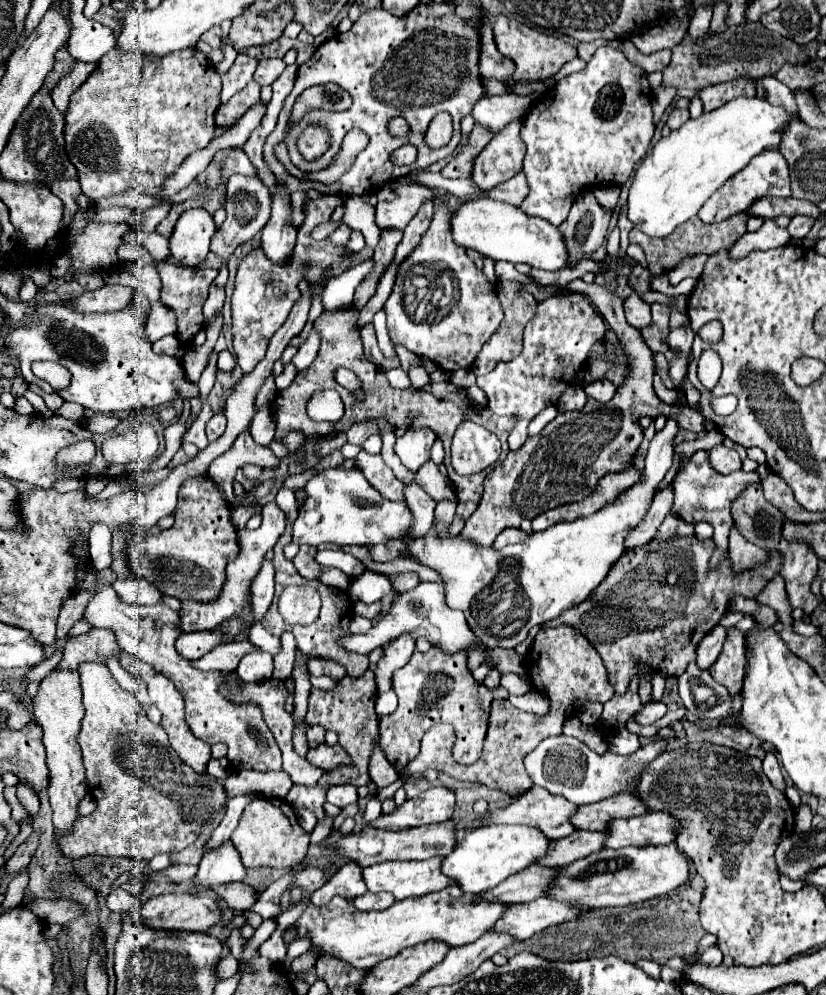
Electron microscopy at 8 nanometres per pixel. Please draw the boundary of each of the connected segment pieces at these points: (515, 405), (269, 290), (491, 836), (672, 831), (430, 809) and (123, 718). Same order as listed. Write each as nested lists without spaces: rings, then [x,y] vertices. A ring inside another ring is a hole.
[[[570,294],[562,298],[546,298],[538,302],[536,316],[524,330],[524,350],[510,362],[500,362],[484,376],[478,376],[478,386],[488,396],[488,408],[498,416],[518,414],[520,420],[508,436],[510,450],[524,444],[526,428],[544,408],[556,406],[564,390],[578,380],[576,374],[586,366],[588,354],[596,342],[606,334],[606,322],[584,294]]]
[[[322,196],[322,200],[308,200],[304,204],[304,222],[298,228],[296,246],[292,256],[284,264],[276,264],[268,260],[262,248],[252,250],[248,256],[242,258],[236,274],[236,288],[232,296],[232,332],[234,332],[234,354],[242,368],[242,372],[250,372],[266,354],[268,342],[274,332],[286,322],[292,306],[300,300],[298,284],[306,280],[308,284],[328,284],[332,278],[338,278],[348,268],[354,266],[354,256],[346,252],[344,246],[338,246],[330,240],[314,240],[312,230],[330,220],[330,214],[336,206],[340,206],[344,198],[340,196]]]
[[[490,824],[490,826],[480,826],[470,830],[454,848],[452,854],[448,854],[442,862],[442,872],[450,878],[456,880],[456,884],[470,894],[482,894],[488,888],[494,888],[496,884],[504,882],[508,876],[522,872],[524,868],[528,868],[530,864],[534,864],[536,860],[544,858],[548,854],[550,848],[550,840],[548,836],[544,836],[544,832],[540,832],[540,828],[528,828],[524,824],[518,826],[506,826],[506,824]]]
[[[648,812],[642,816],[612,820],[608,832],[610,838],[604,842],[606,848],[656,846],[674,842],[682,832],[682,824],[668,812]]]
[[[428,788],[416,798],[406,800],[390,816],[380,816],[372,822],[374,828],[382,830],[404,830],[422,824],[434,824],[448,820],[454,812],[456,792],[450,788]]]
[[[82,664],[80,666],[80,686],[84,692],[86,716],[82,720],[82,730],[78,734],[78,744],[82,748],[82,760],[86,768],[88,792],[96,800],[96,810],[90,816],[82,816],[74,824],[74,832],[58,840],[58,848],[66,858],[100,854],[114,858],[132,860],[152,860],[156,854],[180,852],[194,844],[200,836],[204,824],[218,822],[224,808],[228,806],[230,794],[222,780],[210,774],[198,774],[188,768],[176,756],[174,748],[168,744],[168,734],[162,726],[148,720],[142,704],[120,688],[104,664]]]

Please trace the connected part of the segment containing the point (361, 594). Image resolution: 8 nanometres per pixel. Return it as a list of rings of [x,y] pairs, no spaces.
[[[365,570],[353,579],[349,594],[359,601],[370,604],[380,600],[392,589],[389,578],[381,573]]]

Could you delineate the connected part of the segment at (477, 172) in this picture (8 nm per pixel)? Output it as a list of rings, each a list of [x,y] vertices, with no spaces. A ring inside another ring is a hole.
[[[520,120],[510,122],[500,134],[490,140],[480,156],[476,156],[472,182],[478,184],[482,192],[488,192],[496,184],[510,180],[522,170],[522,158],[526,154],[526,148],[520,140],[520,126]]]

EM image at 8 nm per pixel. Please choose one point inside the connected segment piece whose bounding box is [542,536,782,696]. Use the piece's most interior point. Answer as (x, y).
(660, 600)

